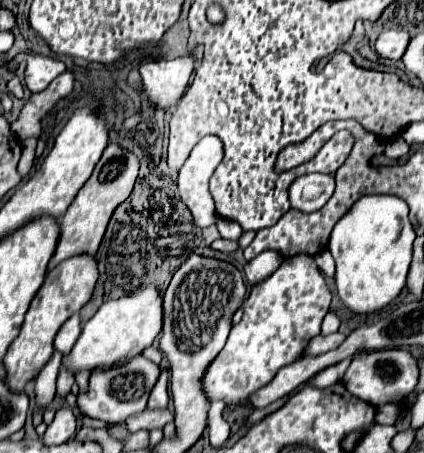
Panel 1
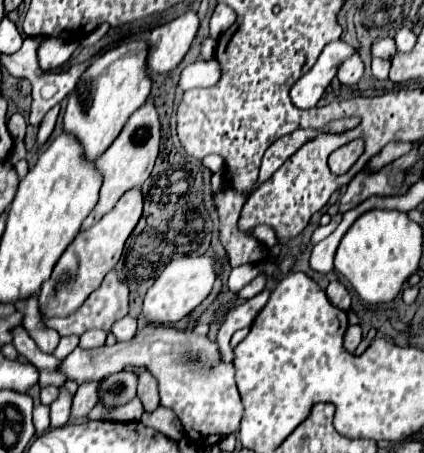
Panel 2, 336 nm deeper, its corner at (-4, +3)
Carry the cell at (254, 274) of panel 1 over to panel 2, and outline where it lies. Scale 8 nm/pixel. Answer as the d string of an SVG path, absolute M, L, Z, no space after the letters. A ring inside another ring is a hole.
M239 265L239 267L235 267L231 273L229 273L229 281L227 281L227 285L229 285L229 289L233 291L233 293L237 293L237 291L241 291L245 285L249 285L255 277L257 277L257 265Z

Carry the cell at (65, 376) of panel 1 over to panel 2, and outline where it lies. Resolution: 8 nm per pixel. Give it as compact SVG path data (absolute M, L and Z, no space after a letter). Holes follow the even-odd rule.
M91 329L91 331L87 331L87 333L81 335L79 347L83 347L83 349L95 349L95 347L101 347L101 345L105 343L105 337L107 337L105 331L95 331L95 329Z

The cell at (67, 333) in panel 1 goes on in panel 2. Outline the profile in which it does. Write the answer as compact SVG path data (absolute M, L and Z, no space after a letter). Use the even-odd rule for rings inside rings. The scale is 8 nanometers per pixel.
M69 335L69 337L61 337L61 341L59 341L59 345L57 345L57 349L53 351L53 355L57 357L57 359L63 359L63 357L67 357L75 347L77 347L77 343L79 343L79 337L77 335Z

